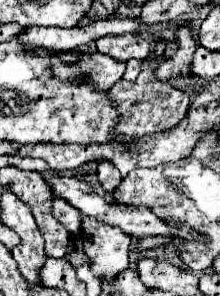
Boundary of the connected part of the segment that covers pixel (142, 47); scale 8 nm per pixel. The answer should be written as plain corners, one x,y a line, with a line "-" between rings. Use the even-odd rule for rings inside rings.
138,33
106,35
96,41
96,49
118,61
128,61
130,57
148,57
150,55
150,43

